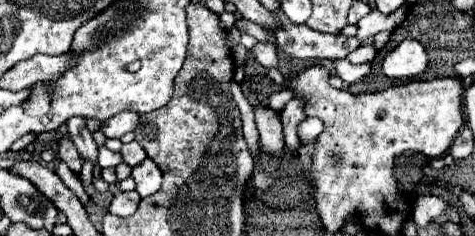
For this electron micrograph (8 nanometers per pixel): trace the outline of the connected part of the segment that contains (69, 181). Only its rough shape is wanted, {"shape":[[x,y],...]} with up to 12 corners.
{"shape":[[55,161],[55,173],[81,199],[89,201],[81,181],[73,175],[65,161]]}

